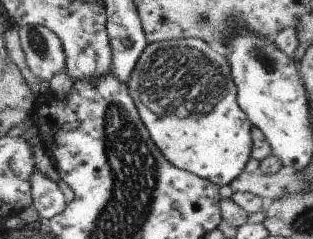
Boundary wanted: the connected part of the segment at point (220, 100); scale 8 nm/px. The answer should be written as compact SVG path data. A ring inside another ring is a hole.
M191 37L147 43L130 72L126 85L150 139L169 164L218 187L228 185L243 170L251 152L252 124L236 103L236 88L230 68L219 49L200 38Z

